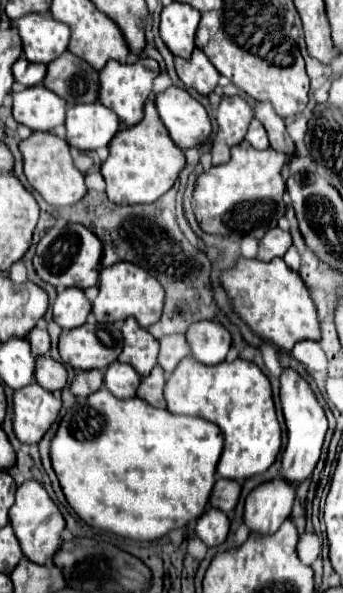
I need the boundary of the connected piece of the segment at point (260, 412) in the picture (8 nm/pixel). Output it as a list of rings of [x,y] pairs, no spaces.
[[[186,357],[168,377],[164,399],[174,415],[202,417],[220,427],[224,435],[224,451],[218,461],[220,477],[244,481],[264,473],[274,463],[282,445],[280,425],[274,411],[270,381],[254,363],[236,359],[232,363],[208,367]]]

